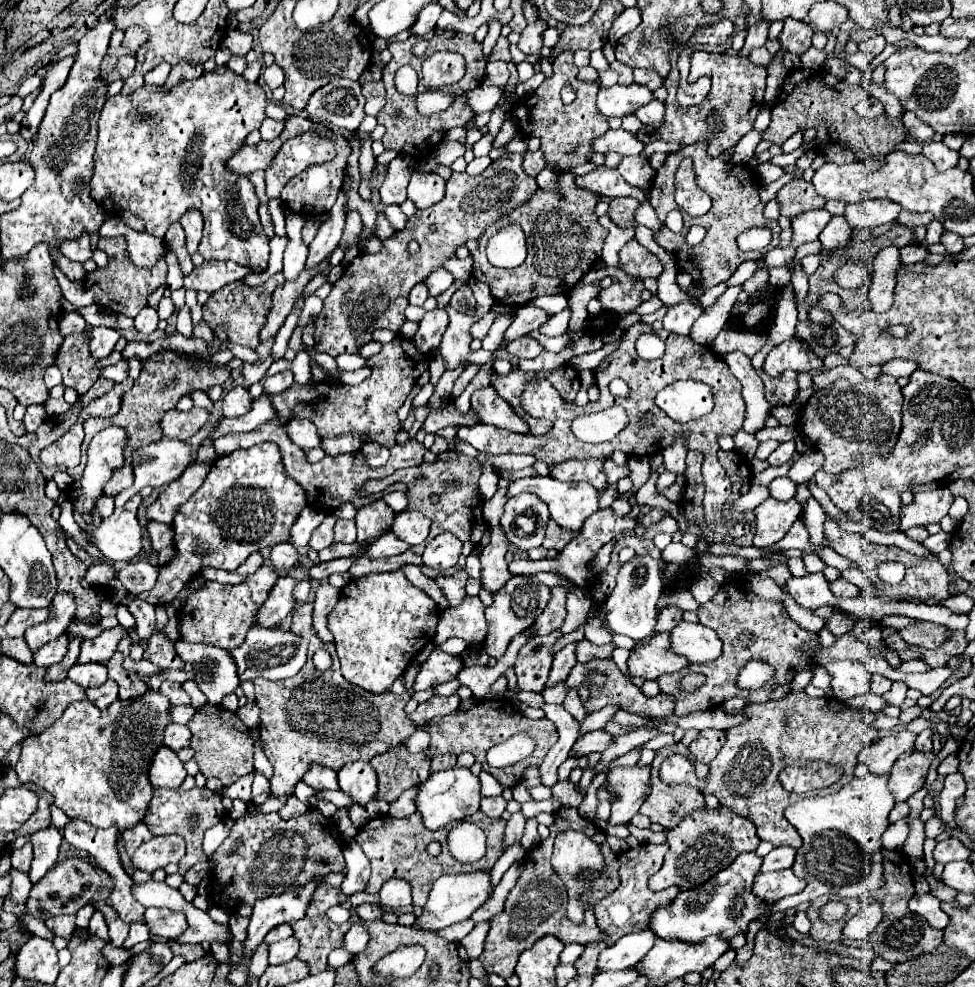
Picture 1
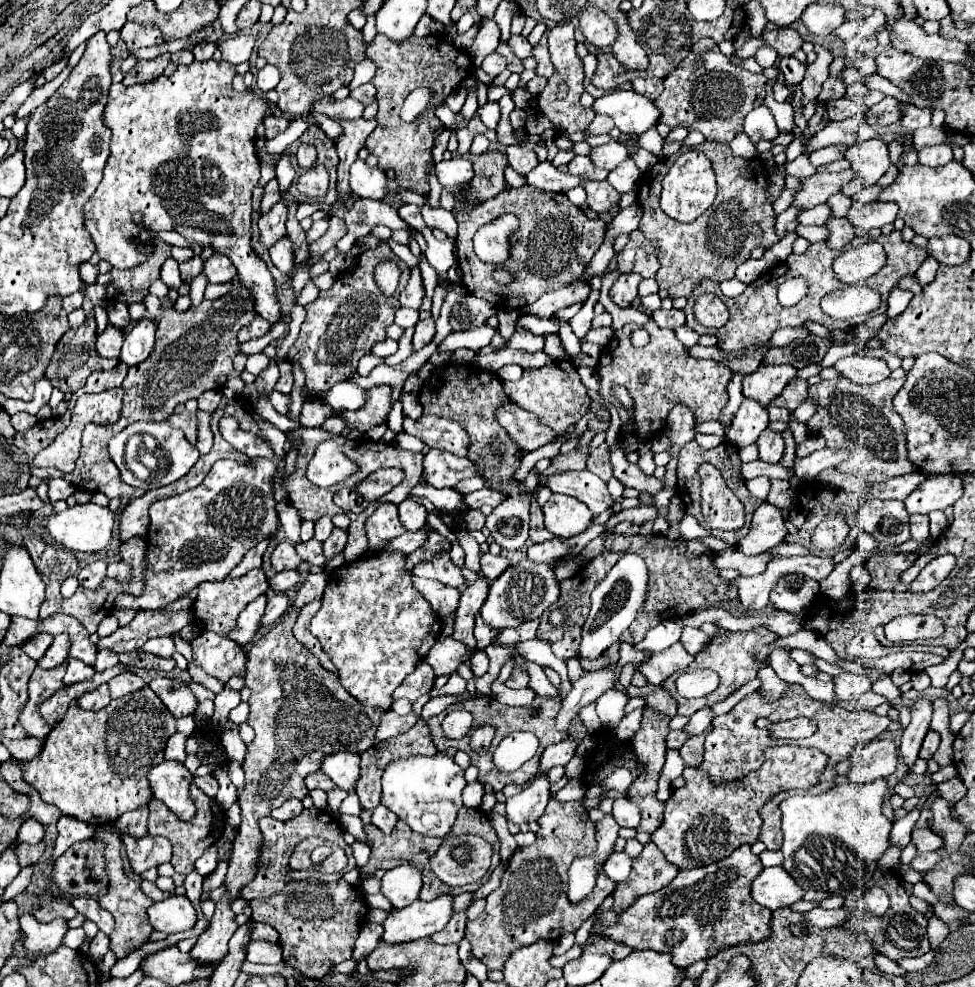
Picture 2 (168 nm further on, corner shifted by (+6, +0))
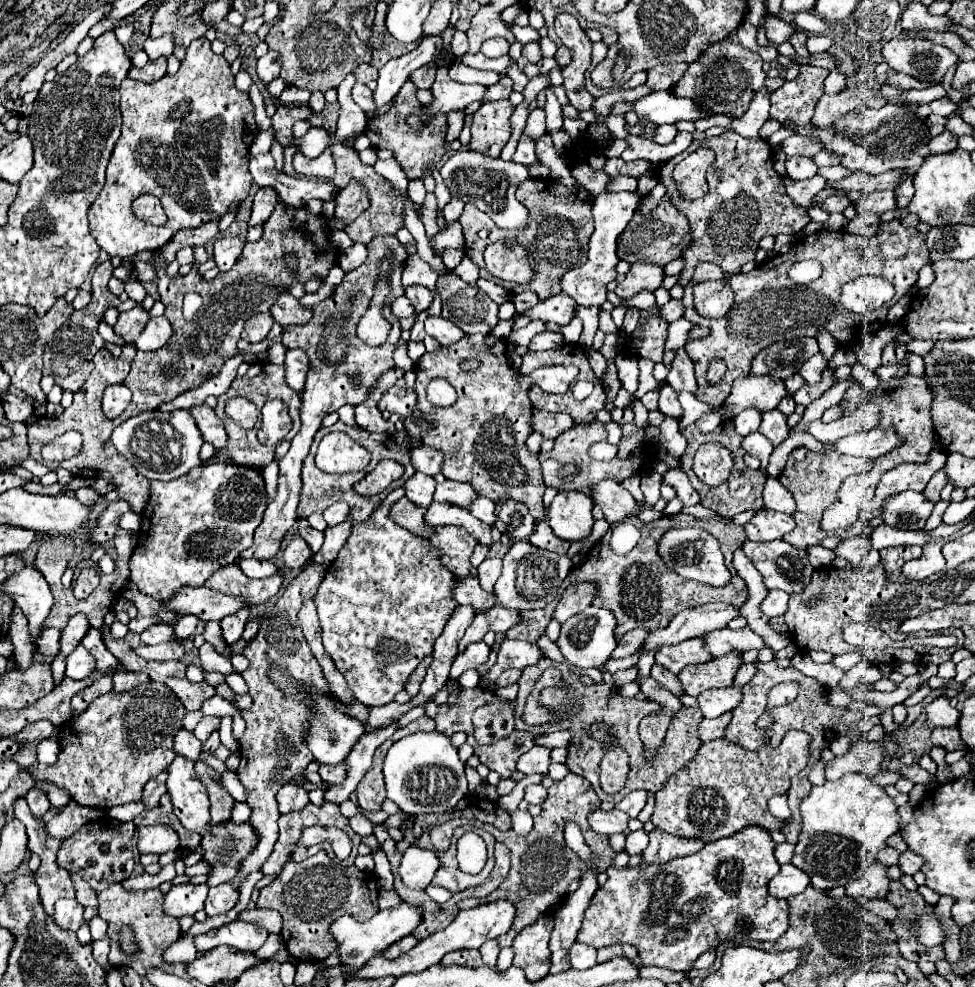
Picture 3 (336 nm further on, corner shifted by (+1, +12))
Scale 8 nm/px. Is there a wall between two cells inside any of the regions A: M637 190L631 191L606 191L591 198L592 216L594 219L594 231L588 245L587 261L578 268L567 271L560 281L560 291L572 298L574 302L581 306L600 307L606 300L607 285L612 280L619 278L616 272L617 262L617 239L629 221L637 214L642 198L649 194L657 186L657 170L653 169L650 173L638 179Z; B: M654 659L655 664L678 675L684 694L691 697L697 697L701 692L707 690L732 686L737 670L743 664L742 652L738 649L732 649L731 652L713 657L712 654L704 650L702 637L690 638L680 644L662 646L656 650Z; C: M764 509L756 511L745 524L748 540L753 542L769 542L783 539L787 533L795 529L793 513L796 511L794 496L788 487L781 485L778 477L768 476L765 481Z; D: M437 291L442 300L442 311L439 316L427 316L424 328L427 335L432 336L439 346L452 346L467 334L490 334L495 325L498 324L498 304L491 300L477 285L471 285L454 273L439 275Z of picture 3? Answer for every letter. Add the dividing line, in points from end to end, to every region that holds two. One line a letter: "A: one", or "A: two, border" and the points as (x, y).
A: one
B: two, border (714, 657), (701, 663), (689, 664), (678, 675)
C: two, border (764, 509), (774, 509), (792, 515)
D: two, border (439, 315), (450, 319), (465, 334)

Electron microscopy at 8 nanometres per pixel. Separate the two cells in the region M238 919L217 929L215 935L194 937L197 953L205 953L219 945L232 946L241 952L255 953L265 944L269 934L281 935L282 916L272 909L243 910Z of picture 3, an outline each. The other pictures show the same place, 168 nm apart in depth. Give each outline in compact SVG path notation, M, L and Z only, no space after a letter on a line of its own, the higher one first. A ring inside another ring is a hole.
M255 908L253 910L246 909L240 912L238 916L238 920L242 920L242 922L255 924L265 928L265 930L271 934L281 935L283 919L276 910L260 908Z
M235 919L217 929L215 935L206 933L195 936L194 947L197 948L197 953L205 953L219 945L232 946L241 952L255 953L265 944L269 934L263 927Z

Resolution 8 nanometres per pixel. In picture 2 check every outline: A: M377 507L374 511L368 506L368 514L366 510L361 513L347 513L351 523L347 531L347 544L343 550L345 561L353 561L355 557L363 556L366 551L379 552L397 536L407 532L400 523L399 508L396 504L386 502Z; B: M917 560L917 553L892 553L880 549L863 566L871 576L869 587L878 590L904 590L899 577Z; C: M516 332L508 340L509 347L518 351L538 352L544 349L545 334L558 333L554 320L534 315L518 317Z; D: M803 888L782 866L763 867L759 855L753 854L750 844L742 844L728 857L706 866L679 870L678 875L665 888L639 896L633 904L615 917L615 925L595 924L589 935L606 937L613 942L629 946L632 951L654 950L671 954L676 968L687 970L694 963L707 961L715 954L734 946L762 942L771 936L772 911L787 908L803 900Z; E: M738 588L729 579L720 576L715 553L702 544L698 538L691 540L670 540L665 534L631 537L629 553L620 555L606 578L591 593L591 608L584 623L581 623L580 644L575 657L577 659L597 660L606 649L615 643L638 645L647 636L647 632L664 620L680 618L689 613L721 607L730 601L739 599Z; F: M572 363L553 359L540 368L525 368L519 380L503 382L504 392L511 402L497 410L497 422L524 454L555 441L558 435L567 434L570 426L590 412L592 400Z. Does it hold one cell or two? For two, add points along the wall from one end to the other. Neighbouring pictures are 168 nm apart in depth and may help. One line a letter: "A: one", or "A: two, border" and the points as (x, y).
A: two, border (375, 511), (364, 522), (366, 543), (369, 550)
B: one
C: two, border (517, 325), (525, 326), (534, 333), (544, 335)
D: two, border (763, 867), (750, 885), (750, 894), (756, 902), (771, 911)
E: two, border (630, 552), (636, 552), (645, 563), (646, 591), (641, 608), (618, 637), (619, 642)
F: two, border (511, 401), (533, 413), (540, 421), (559, 434)

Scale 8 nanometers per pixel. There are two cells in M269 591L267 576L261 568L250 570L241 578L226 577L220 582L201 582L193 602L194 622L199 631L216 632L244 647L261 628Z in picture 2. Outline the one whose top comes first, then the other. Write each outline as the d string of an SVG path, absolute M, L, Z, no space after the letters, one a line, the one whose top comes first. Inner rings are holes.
M261 568L250 570L241 578L226 577L220 582L201 582L193 602L194 622L198 625L199 631L216 632L218 635L228 637L236 625L238 615L244 611L247 604L269 591L267 576Z
M263 594L247 604L244 611L238 615L236 625L229 632L228 638L242 647L252 641L261 628L261 619L265 612L266 603L267 594Z

